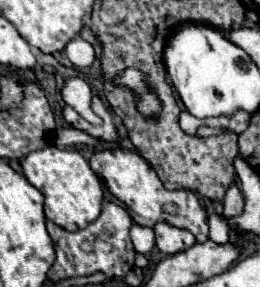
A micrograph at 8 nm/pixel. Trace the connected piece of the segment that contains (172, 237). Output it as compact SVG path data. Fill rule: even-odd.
M165 222L155 224L153 230L155 230L155 240L157 240L155 244L163 254L177 254L195 244L195 236L189 230L175 228Z

